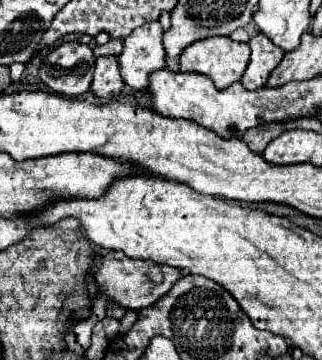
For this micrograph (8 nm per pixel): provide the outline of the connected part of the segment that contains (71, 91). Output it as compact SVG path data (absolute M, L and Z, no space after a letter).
M69 41L45 57L39 69L39 77L55 93L79 97L89 91L93 69L95 57L89 45Z

